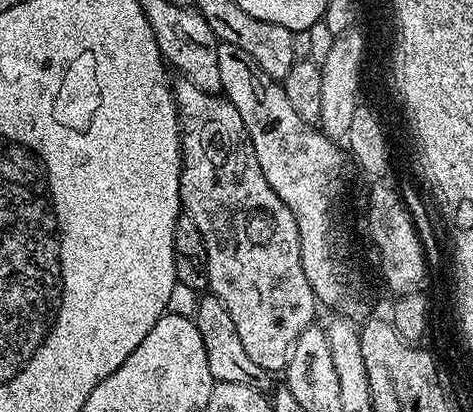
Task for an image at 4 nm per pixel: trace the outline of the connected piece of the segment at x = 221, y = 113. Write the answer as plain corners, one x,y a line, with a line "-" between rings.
184,80
178,83
172,91
173,103
177,105
177,123
181,129
179,192
184,213
195,220
203,236
209,290
212,297
218,298
223,308
227,308
227,316
235,320
235,332
239,332
239,341
253,363
270,372
284,371
295,340
299,340
306,328
314,325
313,313
319,310
317,297
303,272
295,216
291,216
291,208
287,208
271,184
267,184
267,176
263,176
263,168
259,168
243,116
239,116
239,108
235,108
233,101
228,97
221,98
220,93
209,94

